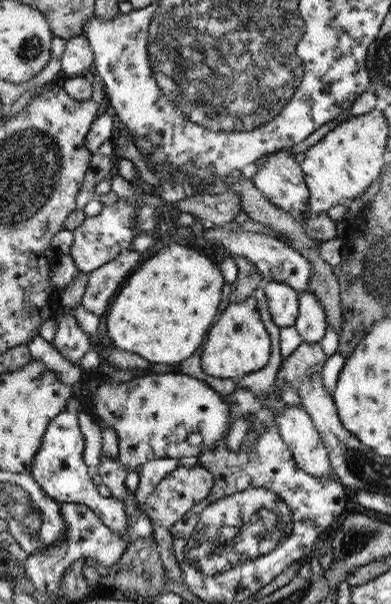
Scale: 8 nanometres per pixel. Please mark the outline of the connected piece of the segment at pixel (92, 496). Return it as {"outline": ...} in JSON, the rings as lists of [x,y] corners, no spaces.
{"outline":[[[68,406],[62,413],[56,416],[52,425],[48,424],[48,437],[44,437],[44,449],[36,456],[36,469],[32,471],[31,477],[52,498],[60,503],[81,503],[98,514],[99,518],[113,532],[118,532],[126,541],[127,545],[132,541],[132,536],[127,535],[128,515],[124,507],[123,499],[109,496],[103,497],[92,483],[92,477],[88,473],[86,463],[82,461],[84,453],[84,437],[78,427],[78,411]]]}

